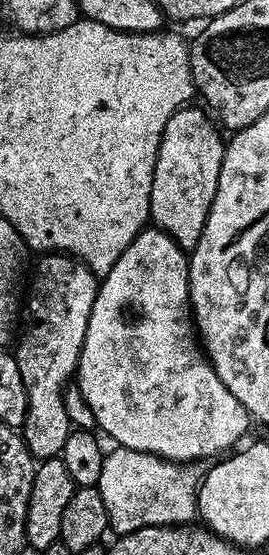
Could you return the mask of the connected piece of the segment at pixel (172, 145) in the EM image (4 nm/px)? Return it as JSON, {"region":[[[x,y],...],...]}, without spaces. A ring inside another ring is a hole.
{"region":[[[188,104],[173,112],[173,116],[169,116],[169,124],[165,124],[165,132],[161,136],[157,164],[153,168],[151,218],[159,221],[181,245],[187,246],[186,248],[194,248],[197,240],[201,240],[203,235],[213,196],[217,196],[217,180],[221,180],[221,164],[225,149],[225,138],[219,135],[220,127],[212,121],[208,111],[203,110],[198,110],[195,104]]]}

